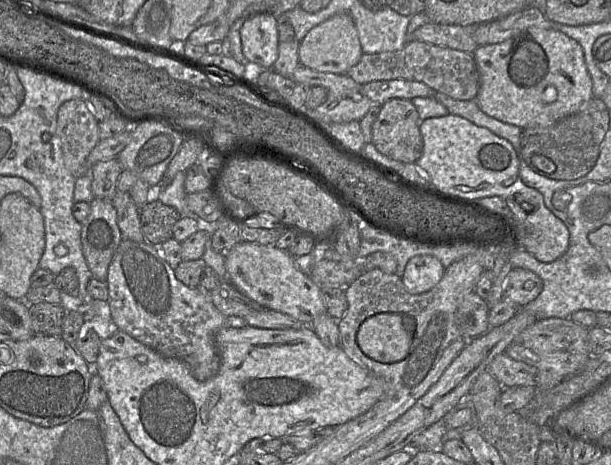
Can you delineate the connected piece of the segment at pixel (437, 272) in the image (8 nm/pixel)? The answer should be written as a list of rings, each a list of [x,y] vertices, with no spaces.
[[[432,255],[412,257],[404,270],[402,282],[411,294],[422,294],[434,288],[443,278],[445,267]]]

